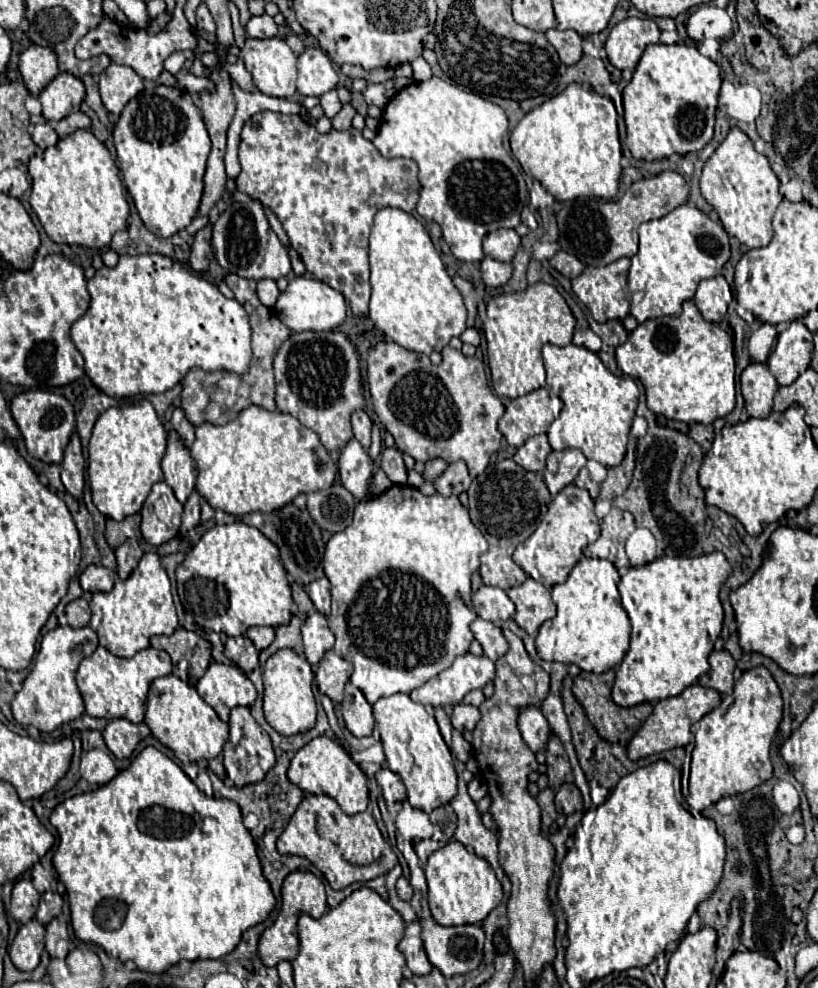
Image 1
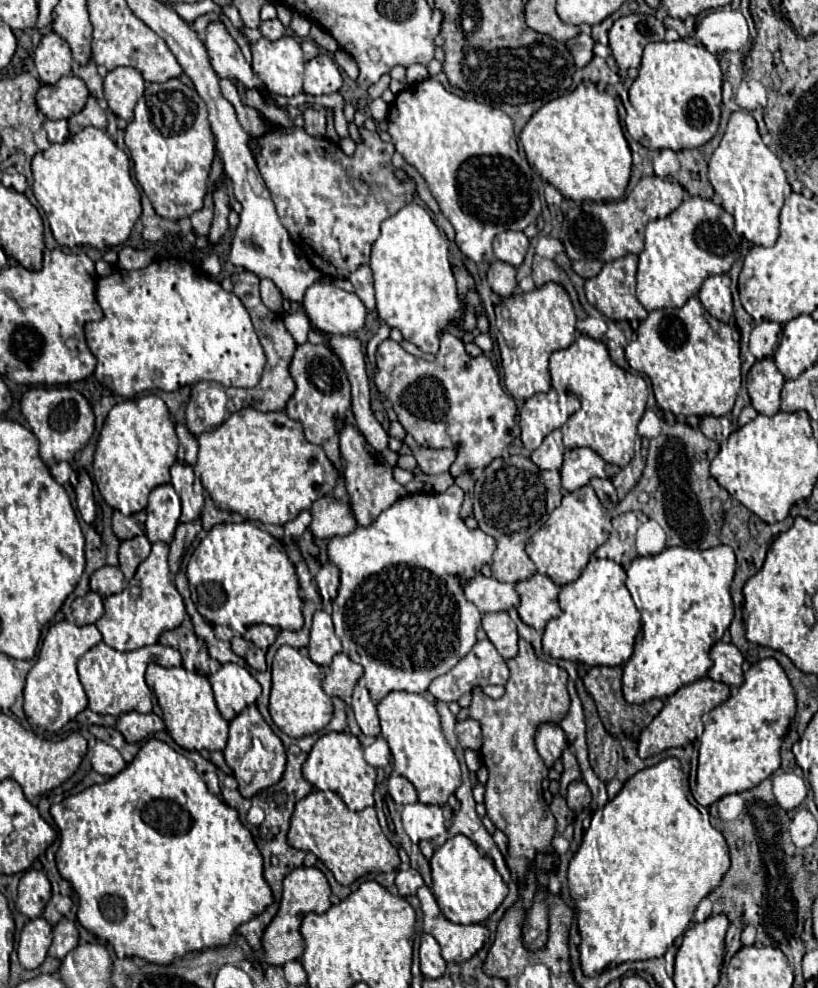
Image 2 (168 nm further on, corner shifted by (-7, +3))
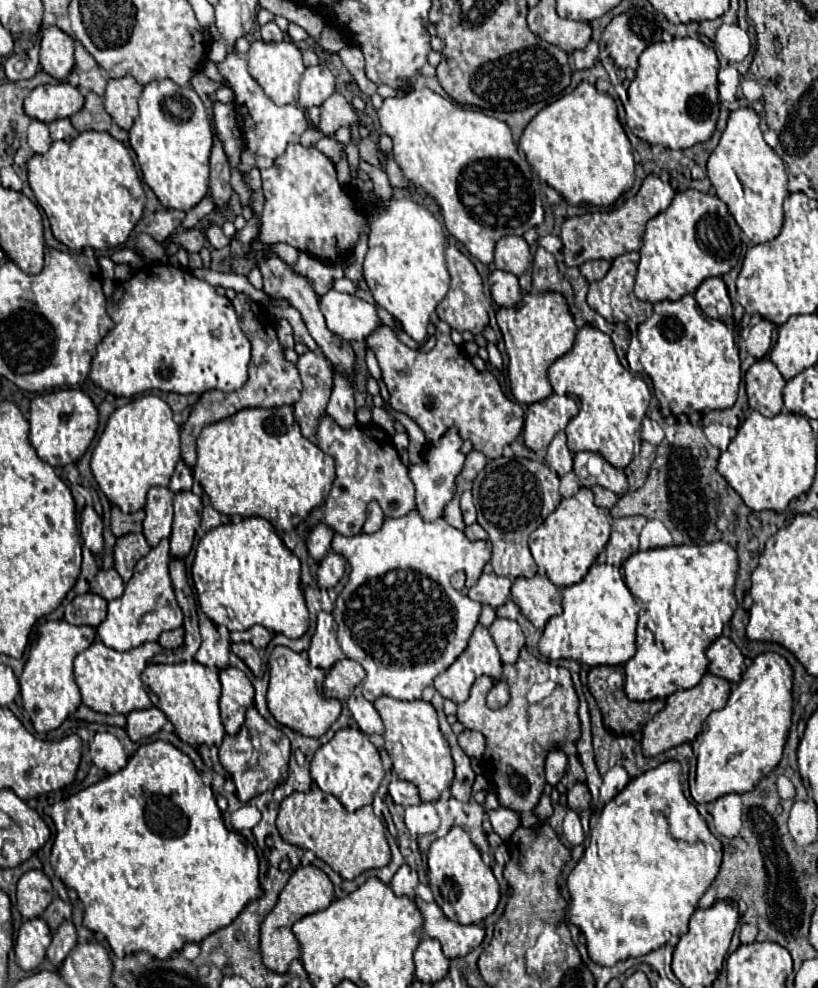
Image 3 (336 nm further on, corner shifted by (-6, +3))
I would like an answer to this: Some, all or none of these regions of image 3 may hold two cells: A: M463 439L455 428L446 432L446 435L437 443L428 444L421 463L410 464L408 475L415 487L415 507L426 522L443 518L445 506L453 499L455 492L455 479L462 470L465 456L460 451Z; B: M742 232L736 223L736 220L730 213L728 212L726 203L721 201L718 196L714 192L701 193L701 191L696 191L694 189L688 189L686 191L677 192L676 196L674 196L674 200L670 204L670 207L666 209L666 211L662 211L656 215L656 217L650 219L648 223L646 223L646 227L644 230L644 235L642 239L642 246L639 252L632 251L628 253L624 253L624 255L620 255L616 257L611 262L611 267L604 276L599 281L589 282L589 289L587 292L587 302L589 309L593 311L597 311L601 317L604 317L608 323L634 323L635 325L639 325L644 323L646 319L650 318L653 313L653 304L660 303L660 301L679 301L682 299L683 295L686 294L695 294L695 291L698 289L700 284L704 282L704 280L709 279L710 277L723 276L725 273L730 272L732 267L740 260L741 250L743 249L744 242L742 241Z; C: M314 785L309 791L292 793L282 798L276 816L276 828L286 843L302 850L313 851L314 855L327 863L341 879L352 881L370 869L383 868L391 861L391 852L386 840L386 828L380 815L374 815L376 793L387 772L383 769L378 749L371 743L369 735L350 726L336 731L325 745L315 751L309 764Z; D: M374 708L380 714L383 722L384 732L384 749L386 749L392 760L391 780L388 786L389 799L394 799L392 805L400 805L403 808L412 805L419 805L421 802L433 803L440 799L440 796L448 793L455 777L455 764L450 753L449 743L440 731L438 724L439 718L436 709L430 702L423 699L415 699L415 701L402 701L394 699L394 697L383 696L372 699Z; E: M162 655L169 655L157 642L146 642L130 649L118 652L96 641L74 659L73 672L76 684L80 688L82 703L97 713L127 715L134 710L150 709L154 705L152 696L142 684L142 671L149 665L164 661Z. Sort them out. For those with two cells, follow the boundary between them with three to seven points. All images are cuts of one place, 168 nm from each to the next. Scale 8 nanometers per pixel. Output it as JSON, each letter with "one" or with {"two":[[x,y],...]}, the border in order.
{"A":"one","B":{"two":[[639,252],[632,290],[639,298],[652,304]]},"C":{"two":[[314,785],[324,792],[329,792],[349,811],[356,810],[365,804],[373,806]]},"D":{"two":[[393,776],[411,782],[416,787],[421,801]]},"E":"one"}

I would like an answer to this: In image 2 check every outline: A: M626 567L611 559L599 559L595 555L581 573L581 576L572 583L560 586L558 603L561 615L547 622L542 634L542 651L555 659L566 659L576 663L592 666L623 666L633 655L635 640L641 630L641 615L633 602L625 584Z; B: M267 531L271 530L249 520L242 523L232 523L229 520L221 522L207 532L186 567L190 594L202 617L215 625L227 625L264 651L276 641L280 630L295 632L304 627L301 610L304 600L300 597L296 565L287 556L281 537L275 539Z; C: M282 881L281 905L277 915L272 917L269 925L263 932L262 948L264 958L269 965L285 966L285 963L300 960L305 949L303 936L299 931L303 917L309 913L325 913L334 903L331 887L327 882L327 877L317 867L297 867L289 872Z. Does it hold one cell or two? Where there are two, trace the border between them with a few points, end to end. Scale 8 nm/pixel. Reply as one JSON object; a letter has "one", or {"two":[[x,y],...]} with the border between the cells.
{"A":"one","B":{"two":[[279,630],[274,626],[266,624],[253,624],[241,634]]},"C":"one"}

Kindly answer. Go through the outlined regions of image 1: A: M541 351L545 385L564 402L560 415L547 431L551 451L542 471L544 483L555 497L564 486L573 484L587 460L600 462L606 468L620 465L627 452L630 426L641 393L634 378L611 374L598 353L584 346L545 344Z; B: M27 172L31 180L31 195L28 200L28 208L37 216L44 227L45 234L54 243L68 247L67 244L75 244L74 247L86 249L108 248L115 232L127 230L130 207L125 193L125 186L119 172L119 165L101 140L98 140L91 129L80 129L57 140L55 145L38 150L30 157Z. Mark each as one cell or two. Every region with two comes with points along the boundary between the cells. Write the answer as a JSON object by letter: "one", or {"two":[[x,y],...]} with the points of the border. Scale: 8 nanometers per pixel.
{"A":{"two":[[551,450],[574,447],[587,459]]},"B":"one"}

